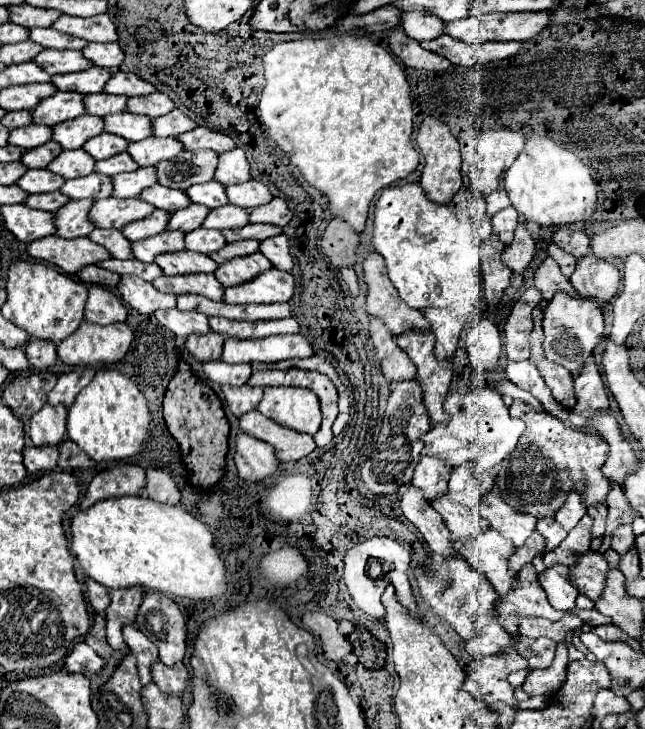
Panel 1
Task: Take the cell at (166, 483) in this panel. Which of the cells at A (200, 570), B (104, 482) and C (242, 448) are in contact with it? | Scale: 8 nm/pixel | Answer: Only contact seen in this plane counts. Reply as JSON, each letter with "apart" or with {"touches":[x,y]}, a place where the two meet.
{"A":{"touches":[159,501]},"B":{"touches":[145,481]},"C":"apart"}

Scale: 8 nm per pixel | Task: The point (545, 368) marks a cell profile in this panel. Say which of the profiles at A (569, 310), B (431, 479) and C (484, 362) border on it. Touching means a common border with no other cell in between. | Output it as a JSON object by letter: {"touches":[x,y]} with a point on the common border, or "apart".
{"A":{"touches":[543,348]},"B":"apart","C":"apart"}

